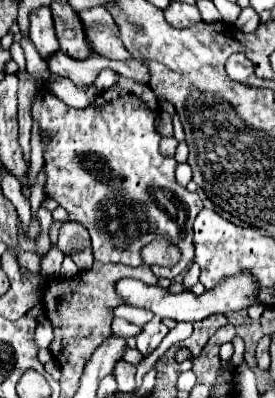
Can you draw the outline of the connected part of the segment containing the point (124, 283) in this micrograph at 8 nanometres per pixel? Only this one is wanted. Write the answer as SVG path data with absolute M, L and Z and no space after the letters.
M242 272L238 276L226 278L214 290L206 290L202 296L194 296L192 292L170 294L168 290L164 290L160 286L150 286L150 284L144 284L144 282L134 280L134 278L122 278L116 284L116 292L120 294L120 298L126 304L150 310L158 318L174 318L174 320L188 320L188 322L204 320L206 316L212 316L212 314L218 314L218 312L224 314L224 312L230 312L230 310L248 308L250 304L256 302L254 300L254 292L256 290L258 290L258 286L256 286L256 280L254 280L254 276L250 272Z

